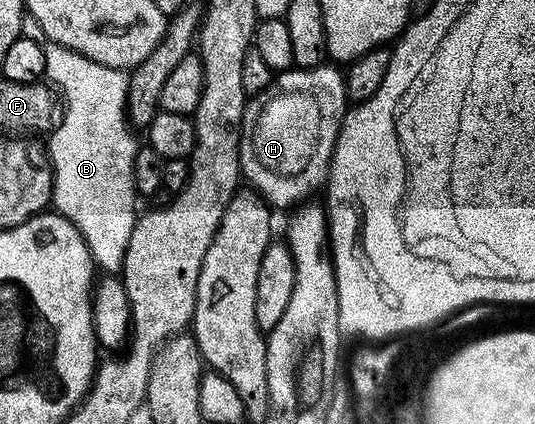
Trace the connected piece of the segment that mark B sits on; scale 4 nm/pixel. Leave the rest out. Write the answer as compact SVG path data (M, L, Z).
M46 41L44 47L45 78L59 91L63 106L65 102L65 115L60 115L55 129L48 135L50 138L49 146L47 145L47 158L53 171L51 206L56 213L65 217L82 234L98 269L115 274L121 269L129 238L131 238L137 219L133 161L139 149L139 142L133 139L134 131L127 121L125 112L129 76L124 70L95 64L82 54L76 54L73 50L68 50L67 47L54 42Z

